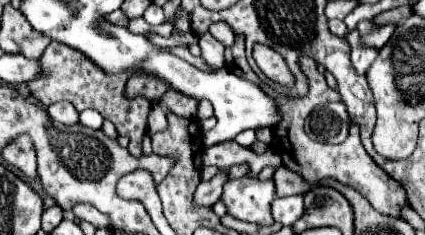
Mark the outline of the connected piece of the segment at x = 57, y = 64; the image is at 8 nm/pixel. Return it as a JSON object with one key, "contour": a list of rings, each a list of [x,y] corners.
{"contour":[[[51,42],[43,56],[39,58],[41,64],[41,76],[37,76],[37,80],[27,82],[31,96],[43,104],[43,106],[51,106],[55,102],[67,100],[71,104],[75,104],[77,112],[83,112],[85,108],[93,108],[97,110],[105,120],[111,120],[117,128],[117,132],[121,136],[129,138],[129,152],[131,156],[141,156],[141,140],[147,134],[147,116],[151,112],[151,102],[145,98],[135,98],[129,100],[123,94],[125,82],[129,76],[121,76],[121,74],[105,74],[101,68],[97,68],[85,54],[81,52],[73,52],[73,48],[61,44],[61,42]]]}

